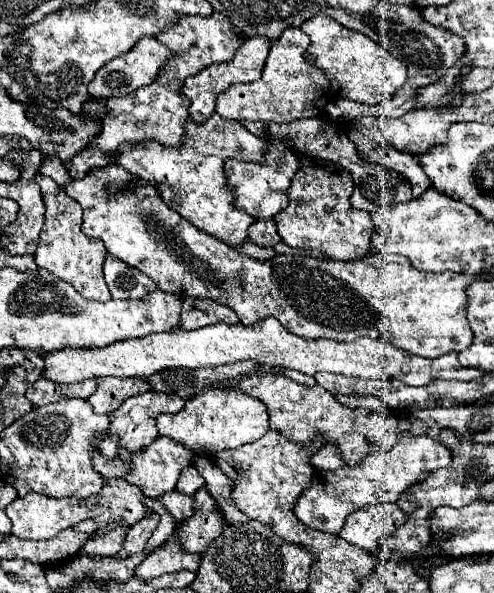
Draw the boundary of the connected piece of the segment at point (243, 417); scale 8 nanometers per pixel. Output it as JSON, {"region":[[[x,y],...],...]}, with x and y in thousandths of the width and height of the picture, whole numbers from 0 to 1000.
{"region":[[[419,656],[374,680],[374,686],[354,700],[322,700],[318,720],[322,734],[346,737],[395,761],[399,767],[431,771],[439,761],[476,757],[496,747],[528,740],[545,727],[540,686],[508,669],[492,666],[484,656]]]}

